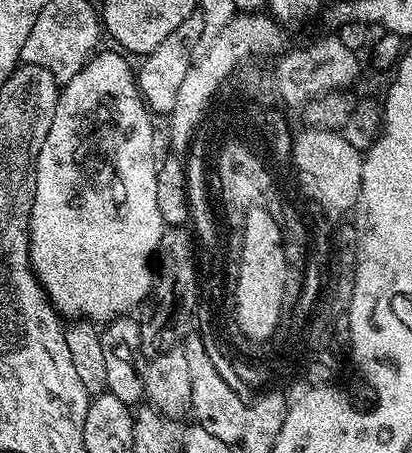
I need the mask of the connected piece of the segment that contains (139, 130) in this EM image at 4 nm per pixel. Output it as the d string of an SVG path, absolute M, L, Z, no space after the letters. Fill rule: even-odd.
M96 51L87 61L86 66L77 70L77 74L73 74L73 78L62 85L59 101L53 114L53 126L49 126L49 134L45 134L45 146L41 146L41 154L37 154L35 197L31 207L31 269L38 276L39 285L46 290L51 304L60 317L86 318L92 322L106 322L130 313L135 310L131 308L137 307L136 309L138 309L152 295L152 257L156 255L165 231L161 210L157 210L157 174L159 170L157 159L155 160L155 124L151 121L152 113L139 92L139 85L136 83L136 69L134 67L131 69L130 62L132 63L132 61L122 51L103 51Z

